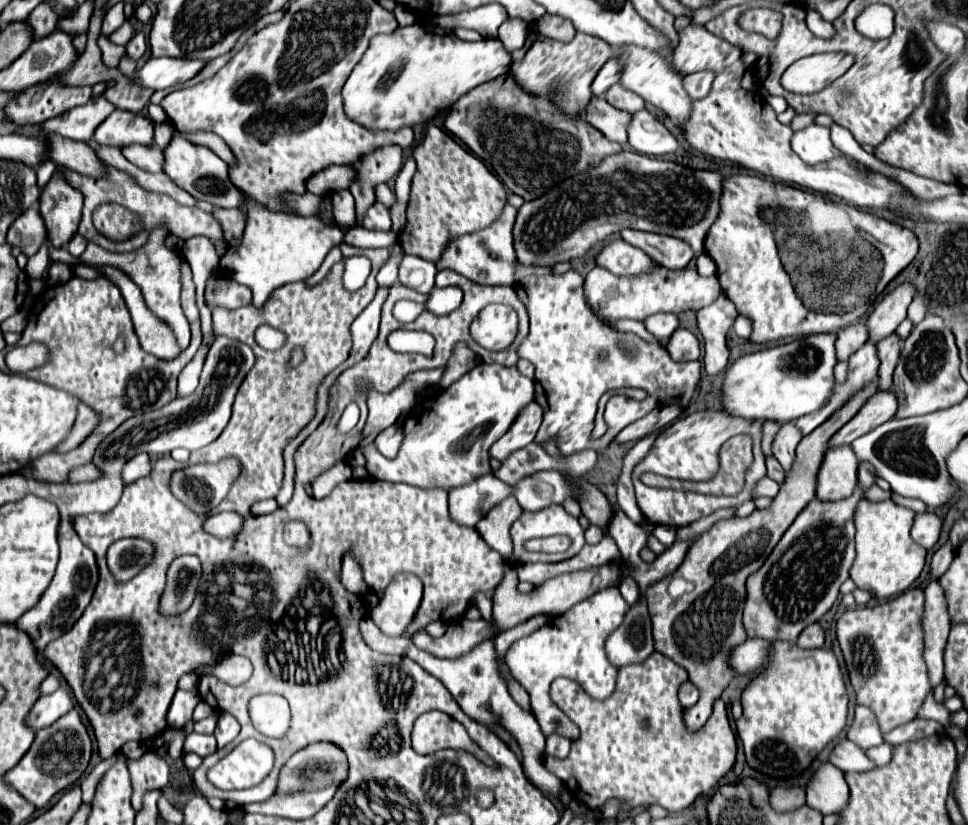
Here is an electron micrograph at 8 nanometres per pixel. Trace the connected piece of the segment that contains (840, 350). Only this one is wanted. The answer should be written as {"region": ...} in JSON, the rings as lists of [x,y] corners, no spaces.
{"region":[[[865,322],[847,326],[843,330],[837,332],[837,342],[835,342],[835,350],[837,350],[837,360],[845,362],[851,354],[855,354],[855,350],[859,350],[859,346],[863,346],[863,342],[867,342],[867,328]]]}

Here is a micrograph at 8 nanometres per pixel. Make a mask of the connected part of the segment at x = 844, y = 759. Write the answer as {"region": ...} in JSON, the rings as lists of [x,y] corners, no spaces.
{"region":[[[841,740],[839,744],[835,744],[835,748],[829,754],[829,762],[843,772],[849,772],[849,770],[865,772],[875,768],[875,764],[865,756],[865,752],[849,740]]]}

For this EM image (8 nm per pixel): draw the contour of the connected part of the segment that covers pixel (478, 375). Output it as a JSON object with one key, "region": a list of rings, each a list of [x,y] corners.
{"region":[[[477,364],[473,370],[469,370],[463,378],[453,382],[447,390],[441,390],[439,394],[425,398],[417,402],[407,420],[403,422],[403,442],[399,456],[395,460],[387,460],[375,444],[369,444],[363,448],[365,456],[365,468],[367,472],[377,480],[387,482],[403,482],[417,488],[443,488],[453,490],[455,486],[465,486],[467,482],[473,482],[475,478],[483,474],[491,474],[489,466],[489,448],[493,442],[497,442],[513,424],[519,410],[527,406],[533,400],[533,380],[519,374],[517,368],[507,368],[499,364]]]}

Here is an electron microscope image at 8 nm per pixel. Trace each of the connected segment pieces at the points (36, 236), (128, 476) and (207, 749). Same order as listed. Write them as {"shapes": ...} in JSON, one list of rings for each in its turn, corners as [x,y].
{"shapes":[[[[29,208],[27,212],[23,212],[7,232],[7,244],[21,248],[25,256],[33,256],[45,240],[47,230],[37,208]]],[[[137,454],[125,464],[123,482],[129,484],[129,482],[135,482],[137,478],[143,478],[147,474],[151,474],[151,460],[147,454]]],[[[191,732],[187,738],[185,738],[185,746],[183,746],[183,752],[195,752],[199,754],[201,758],[209,756],[215,752],[215,746],[217,746],[217,740],[215,736],[207,736],[207,734],[197,734],[197,732]]]]}

